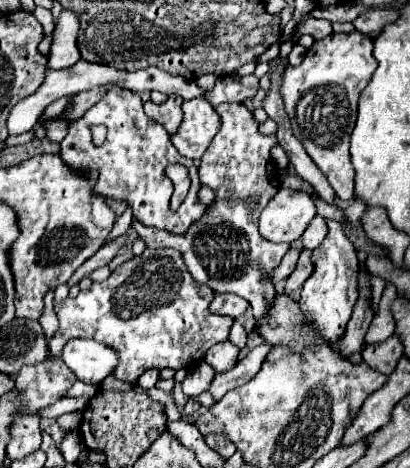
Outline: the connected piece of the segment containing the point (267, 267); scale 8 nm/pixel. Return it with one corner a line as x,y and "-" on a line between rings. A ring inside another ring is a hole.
221,104
215,110
219,112
223,126
211,140
199,166
199,178
203,178
203,184
215,192
215,202
207,208
205,218
193,222
185,234
153,230
153,226
141,226
137,220
133,220
131,226
147,248
179,250
197,284
207,284
215,292
233,292
243,296
253,308
253,334
257,334
259,324
269,318
269,306
277,294
269,276
289,250
289,244
273,244
257,230
261,210
279,190
279,176
271,160
271,146
277,144
277,138
269,138
259,132
259,122
247,106

